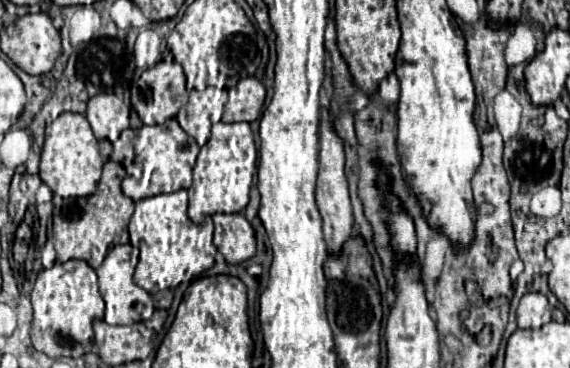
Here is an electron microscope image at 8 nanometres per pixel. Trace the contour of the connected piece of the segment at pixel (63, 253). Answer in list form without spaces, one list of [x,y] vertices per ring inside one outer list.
[[[106,161],[94,195],[82,199],[66,199],[62,207],[54,211],[52,239],[58,263],[70,259],[84,259],[90,267],[98,269],[102,259],[114,245],[128,243],[128,221],[134,211],[134,201],[122,193],[124,175],[126,170],[122,164]]]

